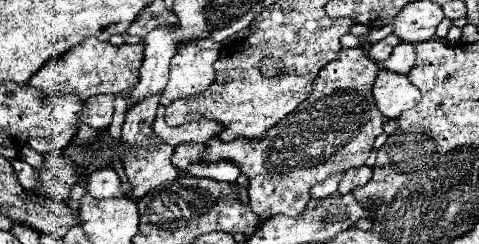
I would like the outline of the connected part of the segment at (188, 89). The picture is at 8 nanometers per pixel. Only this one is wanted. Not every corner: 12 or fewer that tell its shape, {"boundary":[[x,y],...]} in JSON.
{"boundary":[[220,43],[178,45],[162,105],[192,97],[214,81]]}

